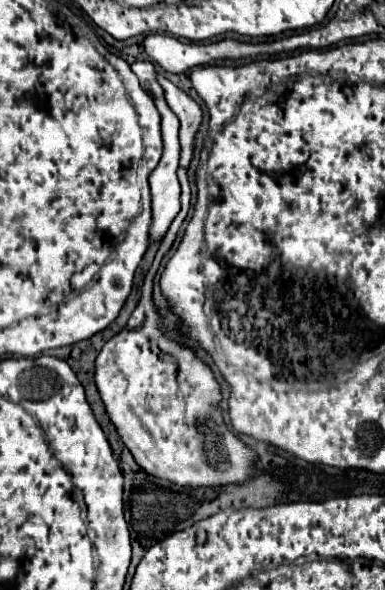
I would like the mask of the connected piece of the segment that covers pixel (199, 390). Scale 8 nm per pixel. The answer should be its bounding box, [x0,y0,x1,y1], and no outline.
[95,75,253,487]

